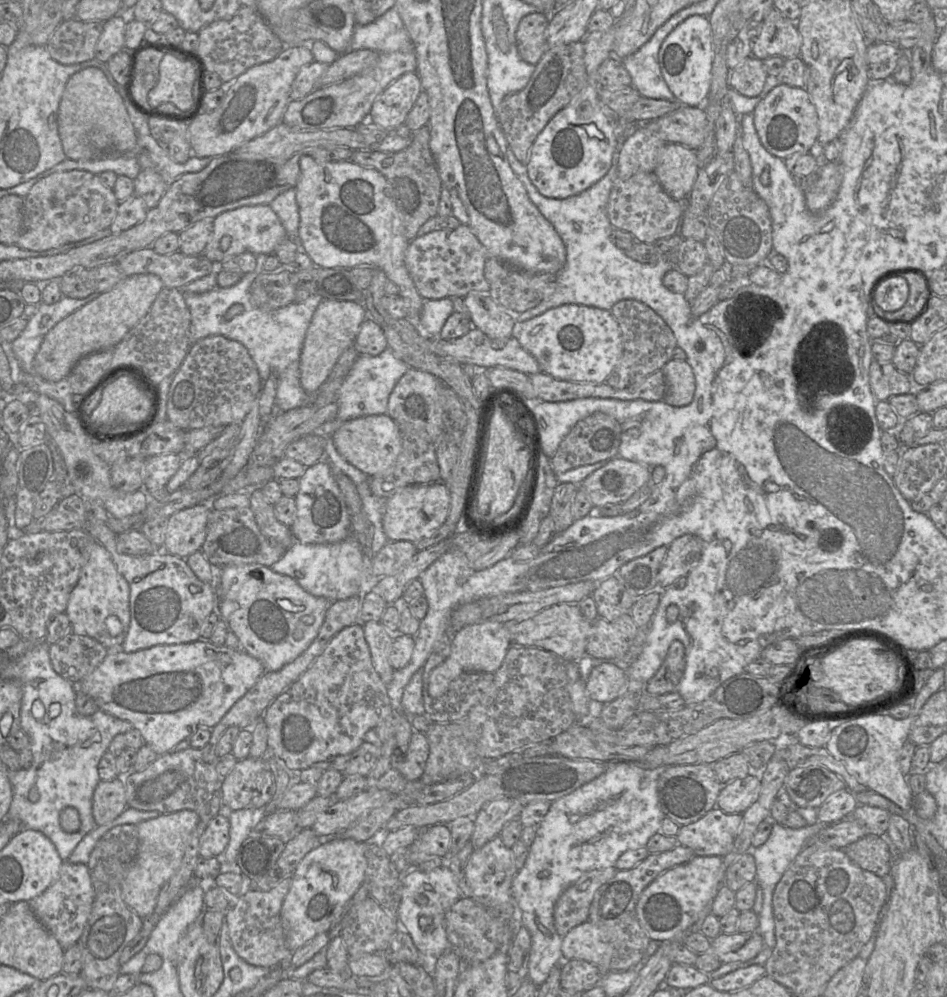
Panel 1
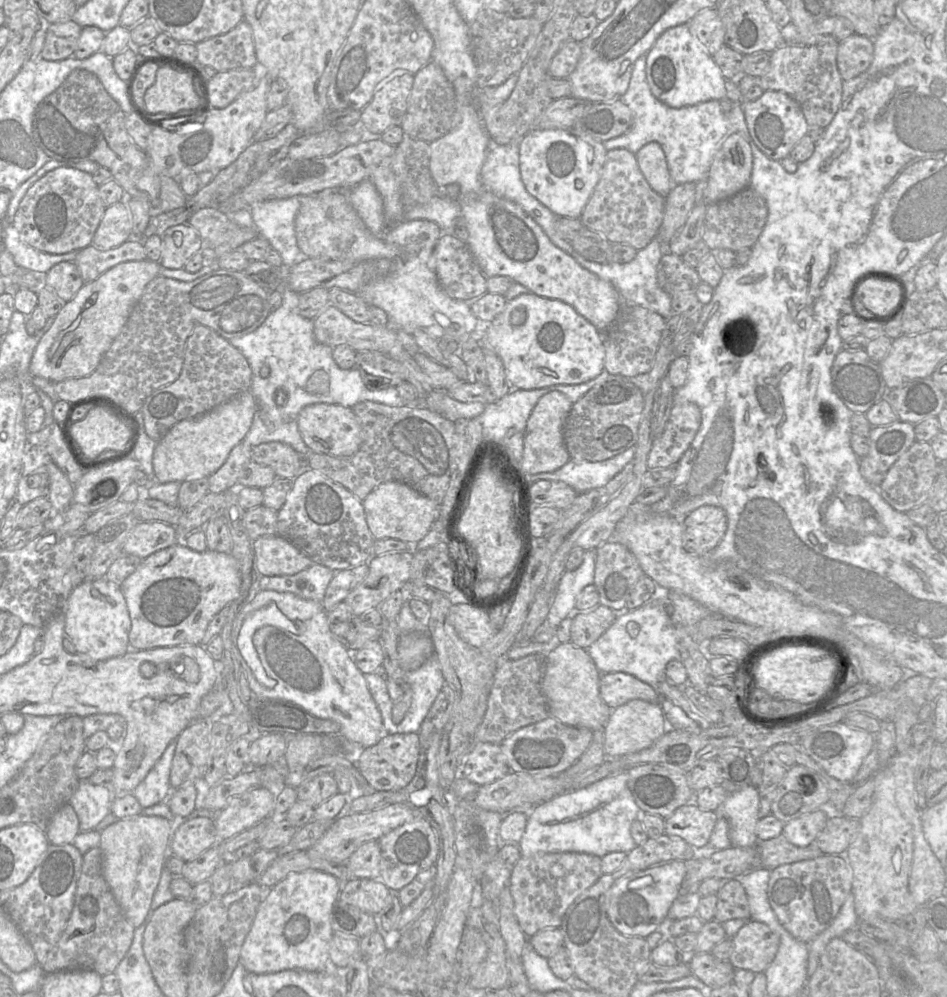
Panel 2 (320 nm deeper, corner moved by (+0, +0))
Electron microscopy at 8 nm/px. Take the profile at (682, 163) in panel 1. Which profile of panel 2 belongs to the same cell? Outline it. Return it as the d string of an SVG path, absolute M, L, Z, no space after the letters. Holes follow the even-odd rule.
M650 142L636 154L638 166L650 187L665 198L674 186L661 145Z

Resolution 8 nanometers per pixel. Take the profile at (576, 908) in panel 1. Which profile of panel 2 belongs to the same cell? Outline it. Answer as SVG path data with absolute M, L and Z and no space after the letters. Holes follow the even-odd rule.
M560 852L521 857L511 870L509 882L521 930L529 938L544 929L559 928L574 900L601 876L601 858L594 855Z

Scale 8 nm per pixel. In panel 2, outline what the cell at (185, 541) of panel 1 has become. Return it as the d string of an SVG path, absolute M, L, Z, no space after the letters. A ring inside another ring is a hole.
M139 521L129 533L123 553L145 559L181 541L176 527L161 521Z

